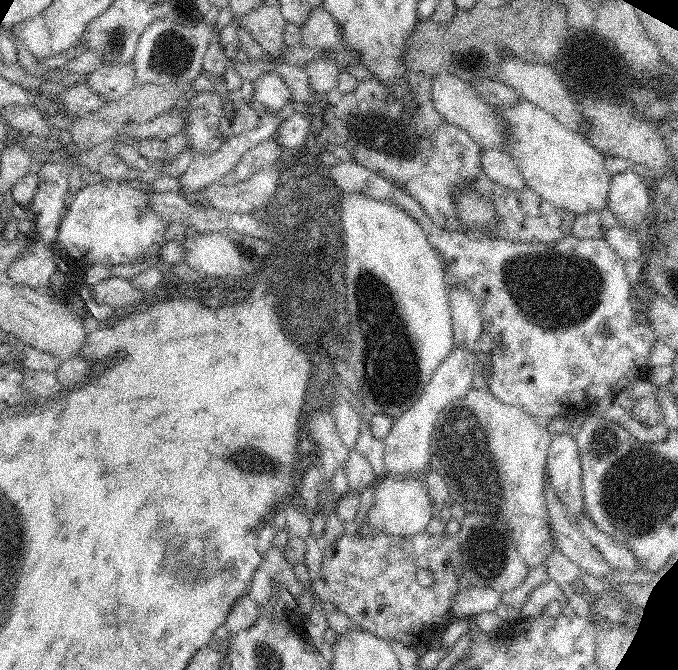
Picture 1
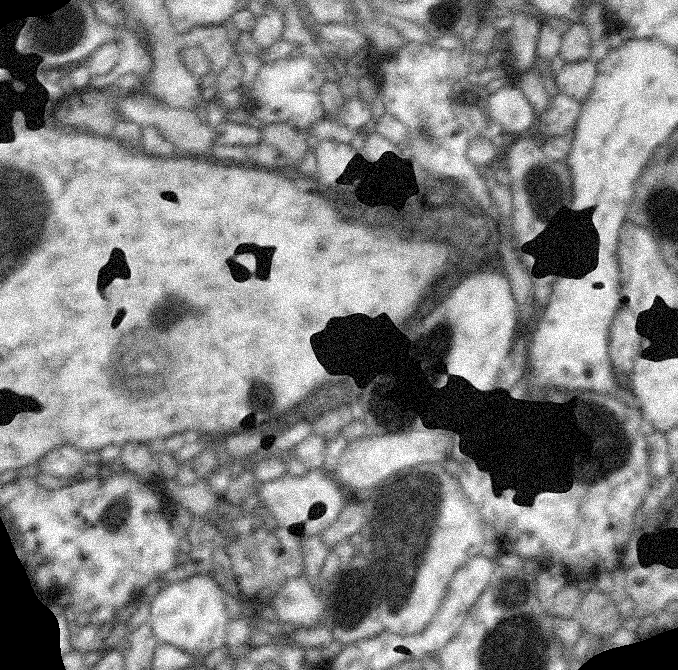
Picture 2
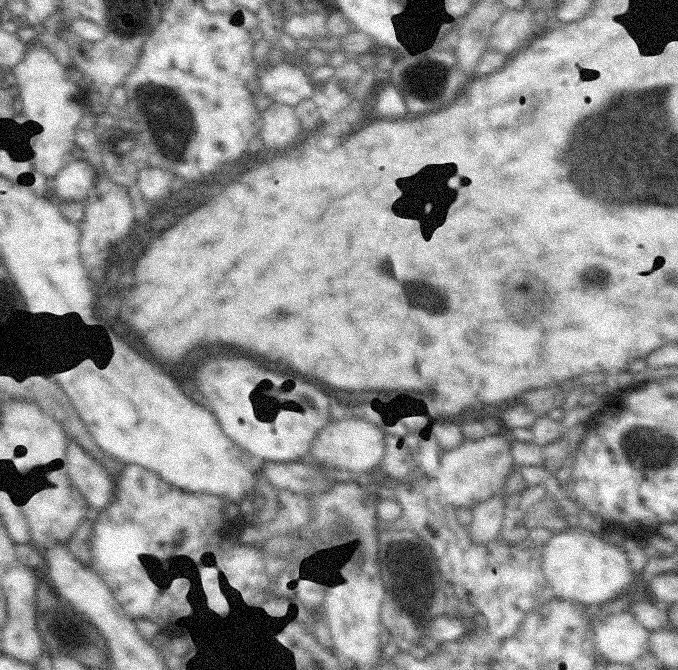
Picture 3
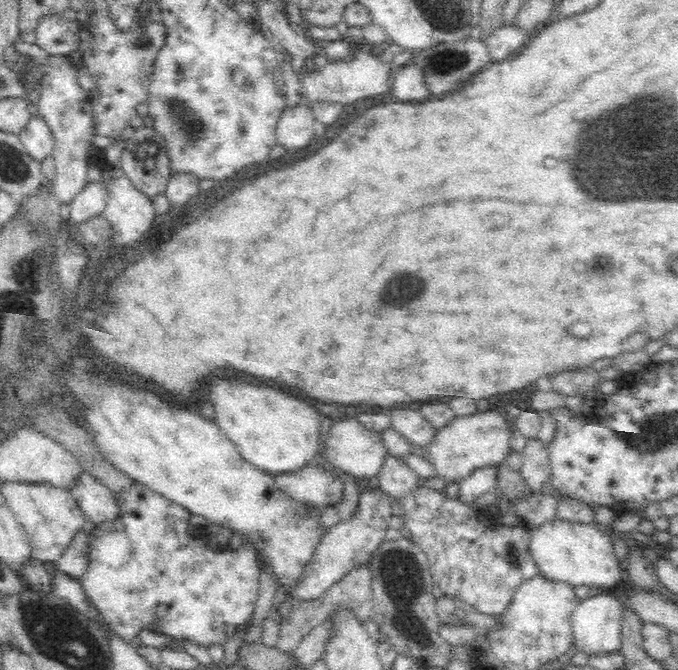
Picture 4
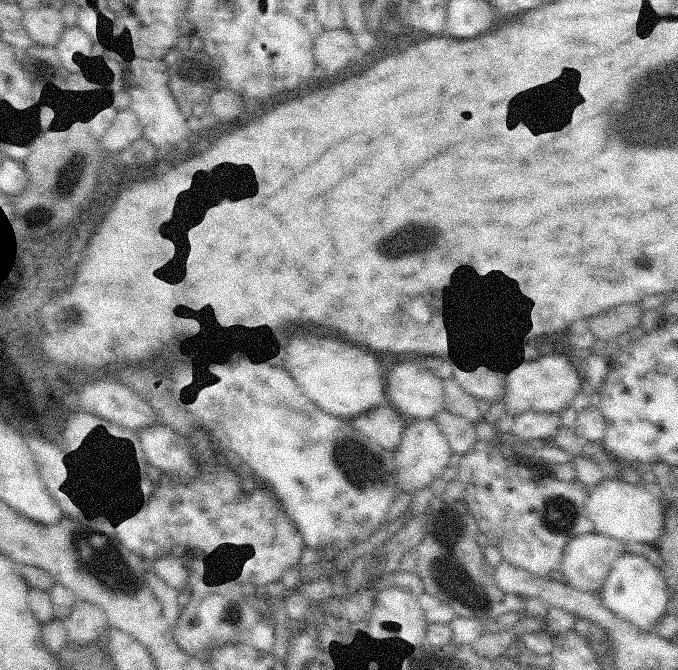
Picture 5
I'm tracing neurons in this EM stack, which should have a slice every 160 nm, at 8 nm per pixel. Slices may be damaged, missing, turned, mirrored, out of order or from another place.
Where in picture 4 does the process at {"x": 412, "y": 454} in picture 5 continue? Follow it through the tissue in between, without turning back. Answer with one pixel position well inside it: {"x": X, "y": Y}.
{"x": 347, "y": 543}

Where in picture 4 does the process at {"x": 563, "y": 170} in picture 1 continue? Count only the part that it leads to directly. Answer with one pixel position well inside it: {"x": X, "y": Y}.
{"x": 50, "y": 517}

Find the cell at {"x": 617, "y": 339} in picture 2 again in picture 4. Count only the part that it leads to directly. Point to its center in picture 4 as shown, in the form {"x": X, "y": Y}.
{"x": 98, "y": 502}

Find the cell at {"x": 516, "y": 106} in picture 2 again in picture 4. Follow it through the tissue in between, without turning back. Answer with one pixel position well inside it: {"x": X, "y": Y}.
{"x": 90, "y": 202}

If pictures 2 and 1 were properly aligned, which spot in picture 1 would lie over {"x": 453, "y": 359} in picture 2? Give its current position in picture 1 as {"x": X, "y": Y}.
{"x": 400, "y": 311}

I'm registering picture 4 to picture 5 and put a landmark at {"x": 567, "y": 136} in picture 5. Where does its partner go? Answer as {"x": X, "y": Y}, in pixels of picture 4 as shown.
{"x": 532, "y": 190}

